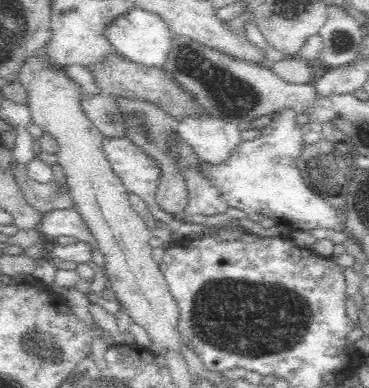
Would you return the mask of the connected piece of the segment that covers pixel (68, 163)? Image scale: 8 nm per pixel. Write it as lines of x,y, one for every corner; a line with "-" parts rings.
42,51
19,66
17,81
27,93
31,123
57,141
57,160
66,175
65,183
73,197
75,209
88,224
103,253
107,283
109,281
112,285
117,301
127,309
132,324
141,327
151,340
148,352
155,357
164,356
167,352
181,355
185,345
179,329
181,314
158,263
151,258
152,248
148,243
152,238
151,231
131,208
128,192
105,158
101,148
104,136
81,106
83,88
67,76
63,67
61,70
59,67

